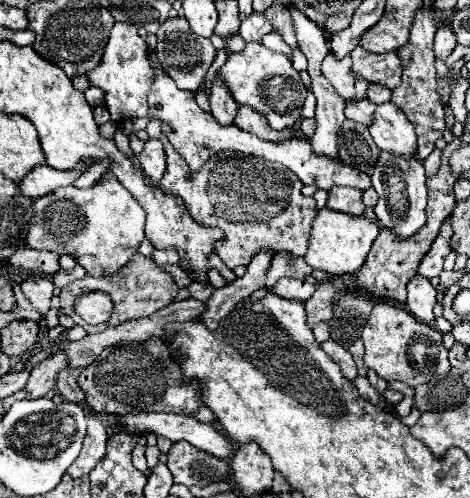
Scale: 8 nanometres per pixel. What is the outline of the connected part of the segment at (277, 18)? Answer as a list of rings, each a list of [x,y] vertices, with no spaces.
[[[274,2],[274,4],[264,12],[264,16],[272,22],[272,26],[274,26],[276,30],[282,32],[282,38],[284,38],[284,42],[286,42],[290,48],[296,48],[296,46],[298,46],[296,36],[294,36],[294,28],[292,28],[292,24],[290,24],[290,12],[288,12],[286,6]]]

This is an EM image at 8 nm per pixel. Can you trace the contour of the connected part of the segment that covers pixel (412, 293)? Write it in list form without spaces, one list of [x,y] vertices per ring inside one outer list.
[[[420,276],[418,280],[410,280],[408,300],[406,300],[408,312],[416,320],[424,324],[432,324],[434,322],[434,314],[432,314],[434,304],[436,304],[436,288],[424,276]]]

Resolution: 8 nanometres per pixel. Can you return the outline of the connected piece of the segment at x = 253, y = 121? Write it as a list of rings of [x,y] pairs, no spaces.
[[[240,106],[236,116],[234,116],[234,124],[250,134],[256,134],[260,140],[286,140],[286,138],[292,138],[294,132],[292,128],[288,128],[286,132],[274,132],[270,128],[270,124],[266,124],[266,118],[260,114],[260,112],[254,112],[252,108],[246,108],[246,106]]]

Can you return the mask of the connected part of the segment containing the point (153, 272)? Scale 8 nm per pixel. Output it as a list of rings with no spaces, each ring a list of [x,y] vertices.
[[[140,254],[134,256],[134,262],[132,266],[126,264],[124,268],[120,268],[116,274],[106,274],[106,276],[90,276],[86,274],[82,280],[76,280],[76,282],[70,282],[68,286],[62,288],[60,292],[60,308],[64,314],[68,314],[74,322],[76,322],[76,314],[74,314],[74,298],[84,294],[84,292],[90,292],[90,290],[102,290],[106,294],[110,294],[112,302],[114,302],[114,312],[112,312],[112,318],[102,324],[102,326],[118,326],[126,320],[134,320],[134,318],[144,318],[144,316],[150,316],[154,312],[158,312],[160,308],[168,306],[170,302],[174,302],[176,294],[178,294],[178,286],[174,282],[174,278],[164,272],[162,268],[158,268],[156,264],[148,264],[148,260]]]

